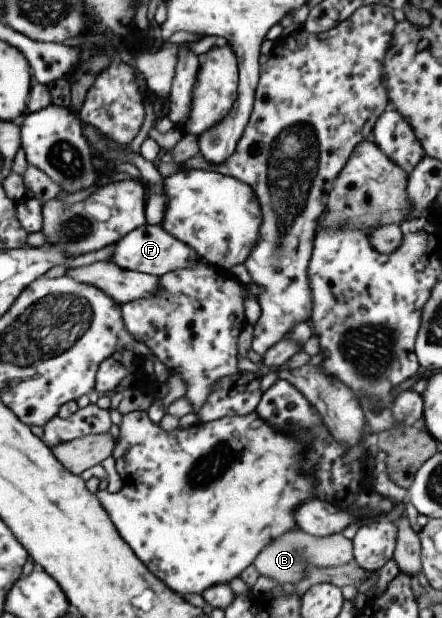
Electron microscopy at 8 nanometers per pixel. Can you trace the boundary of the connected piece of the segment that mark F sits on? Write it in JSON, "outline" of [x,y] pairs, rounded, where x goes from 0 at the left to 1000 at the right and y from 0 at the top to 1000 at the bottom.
{"outline":[[[319,364],[258,395],[247,422],[283,437],[321,440],[364,450],[382,439],[419,437],[419,432],[446,432],[459,421],[419,393],[400,390],[373,371],[355,364]]]}

